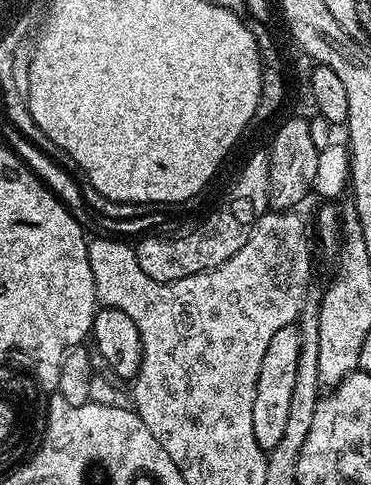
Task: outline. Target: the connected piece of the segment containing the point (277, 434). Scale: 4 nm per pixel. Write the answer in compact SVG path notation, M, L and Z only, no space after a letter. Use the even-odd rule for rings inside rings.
M295 324L281 326L277 334L269 342L269 350L265 350L265 359L261 362L261 374L257 374L257 398L253 398L253 438L257 438L257 446L269 453L281 438L285 431L285 425L289 418L289 402L293 399L293 386L297 383L297 358L301 358L301 334Z

